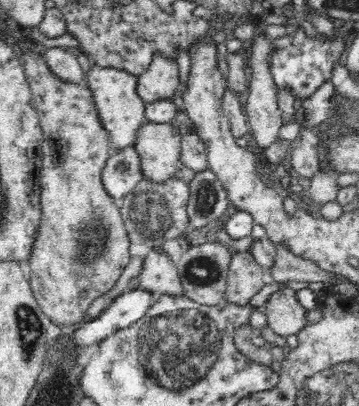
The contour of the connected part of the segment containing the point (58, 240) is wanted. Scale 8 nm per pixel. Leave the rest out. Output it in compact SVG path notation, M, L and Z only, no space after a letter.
M30 50L20 56L24 60L25 74L32 90L33 105L38 111L40 125L44 129L44 163L42 163L42 219L40 227L31 247L30 265L32 291L38 305L50 321L55 324L76 324L84 317L90 304L104 293L108 292L119 279L125 266L131 258L129 254L130 241L119 211L119 201L114 200L104 188L101 175L107 159L113 150L110 147L110 132L107 132L100 122L98 110L94 106L94 98L90 86L86 83L77 84L60 79L46 63L44 55Z

